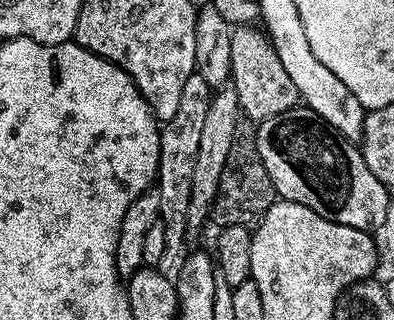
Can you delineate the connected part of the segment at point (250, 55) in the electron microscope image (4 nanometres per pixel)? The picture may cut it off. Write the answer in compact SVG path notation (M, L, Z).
M252 24L238 25L231 35L231 87L238 95L240 112L254 123L266 121L299 105L297 88L291 83L272 42L260 28Z

